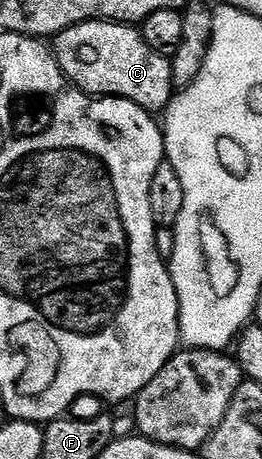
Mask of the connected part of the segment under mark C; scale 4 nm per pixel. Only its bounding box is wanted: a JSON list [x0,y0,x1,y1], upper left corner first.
[53,21,171,113]

